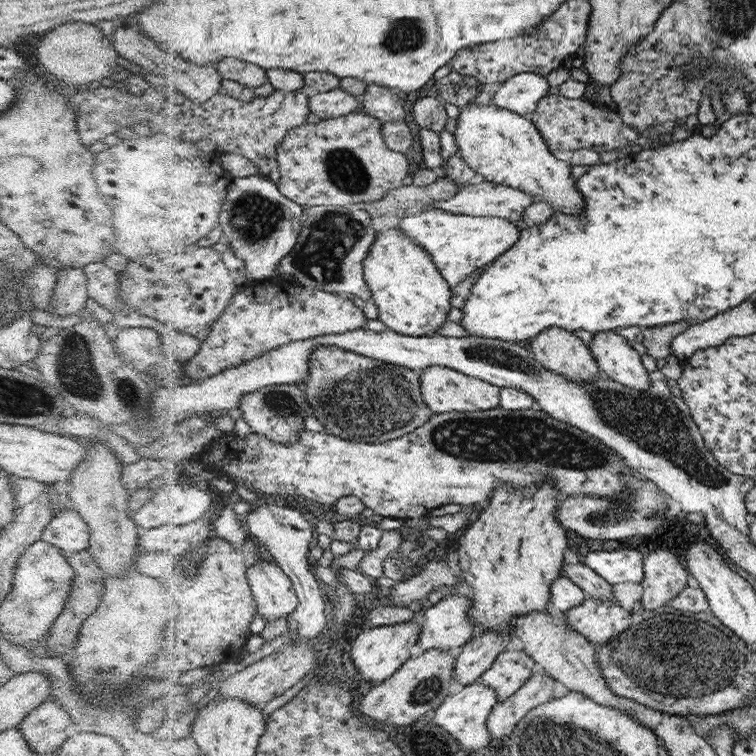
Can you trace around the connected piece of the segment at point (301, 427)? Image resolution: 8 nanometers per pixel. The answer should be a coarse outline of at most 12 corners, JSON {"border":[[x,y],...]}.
{"border":[[301,384],[247,394],[242,416],[253,433],[300,440],[316,414]]}

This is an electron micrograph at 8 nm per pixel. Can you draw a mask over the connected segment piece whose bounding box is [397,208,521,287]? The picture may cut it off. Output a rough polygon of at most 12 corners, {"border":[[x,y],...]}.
{"border":[[411,213],[397,227],[454,287],[521,238],[506,218]]}

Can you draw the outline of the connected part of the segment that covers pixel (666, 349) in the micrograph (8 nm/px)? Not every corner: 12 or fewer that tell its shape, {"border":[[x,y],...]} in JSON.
{"border":[[690,321],[643,328],[643,344],[655,359],[671,354],[671,340]]}

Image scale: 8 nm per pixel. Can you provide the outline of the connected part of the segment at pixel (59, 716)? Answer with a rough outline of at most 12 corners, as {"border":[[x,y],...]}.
{"border":[[45,701],[17,727],[36,754],[56,752],[71,716]]}

